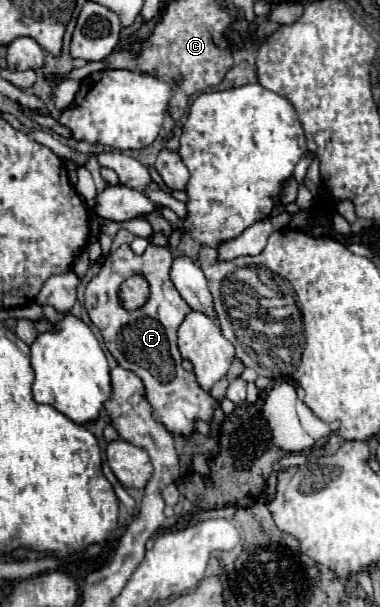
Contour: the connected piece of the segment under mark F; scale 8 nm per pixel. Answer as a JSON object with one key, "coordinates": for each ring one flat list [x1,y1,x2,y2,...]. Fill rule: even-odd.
{"coordinates":[[152,241,142,255,136,255,130,245,122,245,102,263,100,273,88,283,84,297,86,311,92,323,100,329,106,349,120,367,136,373,142,379,146,399,154,407,154,417,162,421,168,431,188,435,194,429,196,419,210,421,214,399,198,387,194,373,188,373,182,367,182,355,176,347,176,327,180,327,190,307,170,281,170,265,172,253,166,247,154,245],[134,275,142,275,150,283,150,299,142,307,126,311,120,301,120,285],[178,401,182,401,180,407,176,407]]}

